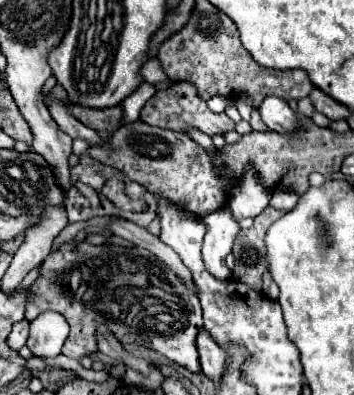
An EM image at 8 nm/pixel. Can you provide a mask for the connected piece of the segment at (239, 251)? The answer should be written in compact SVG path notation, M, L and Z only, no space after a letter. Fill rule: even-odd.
M268 206L260 216L254 218L254 226L242 230L236 240L232 254L236 258L234 266L234 280L242 280L254 290L262 288L262 274L268 272L266 260L266 232L274 220L278 220L284 212L278 208Z

